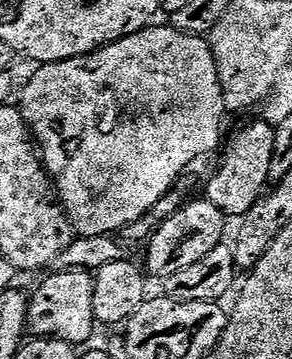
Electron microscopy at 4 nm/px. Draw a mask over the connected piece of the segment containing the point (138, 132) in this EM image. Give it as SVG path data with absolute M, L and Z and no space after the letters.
M168 24L152 25L145 30L139 30L127 38L116 42L109 42L100 50L91 54L85 54L82 58L70 58L64 62L53 62L44 65L31 78L27 86L27 106L22 107L23 116L38 149L41 151L43 165L47 173L51 175L59 192L60 199L67 207L67 213L73 219L73 225L80 235L109 234L114 235L115 230L127 226L130 222L138 220L142 214L147 214L167 193L171 185L186 172L187 166L191 166L202 154L215 150L219 146L219 133L223 130L223 110L225 111L225 91L223 83L219 80L219 63L214 49L206 46L202 37L194 34L183 34L174 30Z

